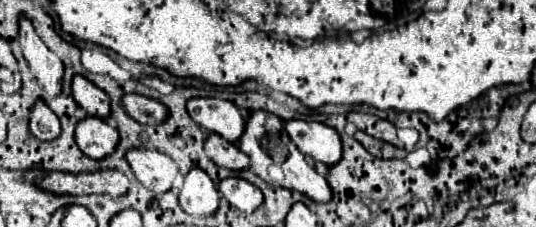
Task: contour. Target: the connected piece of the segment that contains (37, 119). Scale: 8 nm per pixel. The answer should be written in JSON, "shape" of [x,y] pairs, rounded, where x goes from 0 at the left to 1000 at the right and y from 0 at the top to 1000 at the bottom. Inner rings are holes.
{"shape":[[[71,445],[60,480],[56,577],[75,621],[97,621],[116,586],[108,515],[101,507],[101,489],[82,445]]]}

